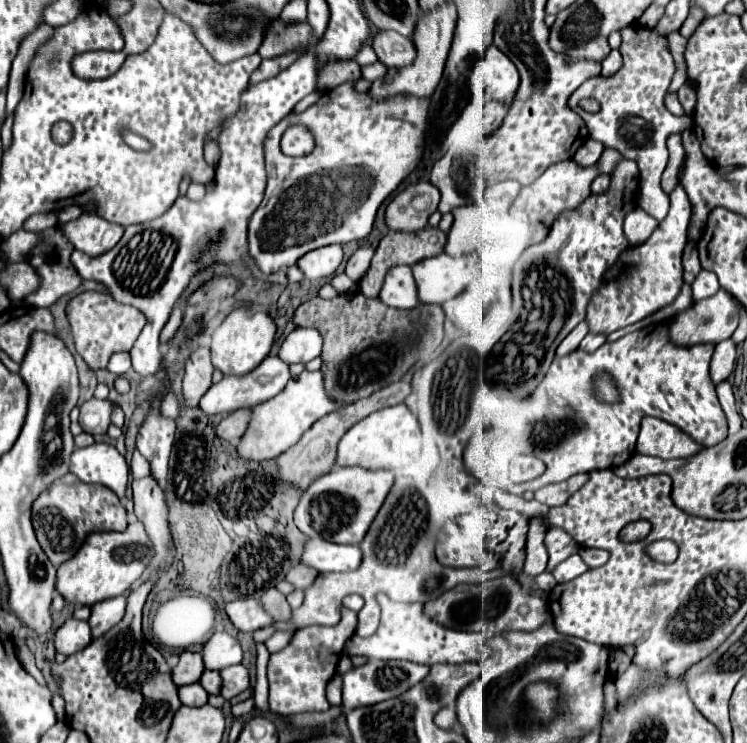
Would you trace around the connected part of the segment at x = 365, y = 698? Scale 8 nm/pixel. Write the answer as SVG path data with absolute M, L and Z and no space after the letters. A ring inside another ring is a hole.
M370 660L368 664L342 674L342 680L344 680L344 686L342 686L342 706L346 708L346 712L350 712L354 708L374 706L378 702L396 698L396 696L404 694L408 688L412 688L414 684L418 684L420 680L424 680L424 676L428 674L428 670L430 670L430 666L416 664L416 662L404 662L404 660Z

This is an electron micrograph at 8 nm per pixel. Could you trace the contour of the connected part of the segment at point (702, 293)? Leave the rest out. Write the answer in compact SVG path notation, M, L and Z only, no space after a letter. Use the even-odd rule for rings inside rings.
M702 270L702 272L698 274L698 278L696 278L696 282L692 284L692 298L694 298L694 300L710 298L710 296L714 296L718 290L720 290L720 284L718 284L716 274Z

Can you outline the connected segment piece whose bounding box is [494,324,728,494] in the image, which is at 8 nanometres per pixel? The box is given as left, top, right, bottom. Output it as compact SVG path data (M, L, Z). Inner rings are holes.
M664 324L648 326L616 342L606 342L592 354L574 350L568 356L556 356L536 394L524 402L496 398L496 414L504 410L504 422L508 422L512 438L524 446L524 452L538 456L546 464L542 476L516 486L520 494L562 482L580 472L624 464L634 456L632 452L644 416L670 422L704 446L722 442L728 428L716 398L716 386L710 378L712 354L714 344L676 346L664 334ZM598 372L610 372L614 376L620 388L620 402L602 404L594 396L592 376Z

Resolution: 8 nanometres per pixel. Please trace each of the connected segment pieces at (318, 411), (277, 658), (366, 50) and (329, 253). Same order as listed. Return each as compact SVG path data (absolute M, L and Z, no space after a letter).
M304 370L298 378L292 378L286 388L276 394L272 400L266 400L262 404L256 404L252 408L252 416L248 422L248 428L238 444L238 454L244 460L270 460L280 456L284 450L294 446L296 440L324 414L338 410L342 404L332 402L324 392L324 378L322 372L308 372Z
M340 606L342 620L336 628L304 628L298 630L290 644L272 654L268 662L268 684L270 684L270 710L278 714L298 712L326 712L330 702L326 700L326 684L336 674L336 664L344 650L344 644L352 638L358 614Z
M364 42L364 46L360 46L360 52L356 54L356 58L354 58L354 60L356 60L356 62L360 62L360 66L366 66L366 64L376 62L378 58L376 58L376 54L374 54L374 50L372 50L370 42Z
M330 244L330 246L316 248L308 254L304 254L298 260L298 266L302 268L302 272L308 280L320 280L320 278L332 276L336 272L336 268L342 262L342 256L344 256L342 246L340 244Z

